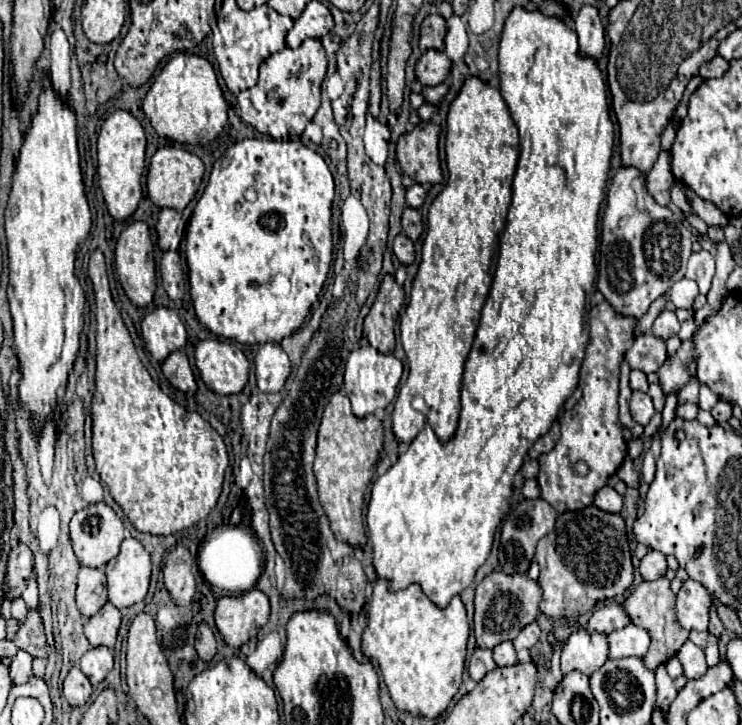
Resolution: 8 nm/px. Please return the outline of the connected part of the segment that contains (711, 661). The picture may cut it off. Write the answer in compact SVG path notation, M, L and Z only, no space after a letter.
M709 635L707 647L705 647L705 655L707 655L707 665L709 665L709 667L719 665L721 657L719 657L719 649L717 649L717 639L715 639L713 635Z

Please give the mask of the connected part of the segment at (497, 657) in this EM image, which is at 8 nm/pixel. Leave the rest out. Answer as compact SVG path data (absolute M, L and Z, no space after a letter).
M503 641L501 645L497 645L493 649L493 661L497 663L497 667L509 667L509 665L513 665L517 661L515 659L513 643L511 641Z

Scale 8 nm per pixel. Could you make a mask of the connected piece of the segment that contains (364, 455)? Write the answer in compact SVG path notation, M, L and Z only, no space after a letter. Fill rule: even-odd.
M341 391L333 393L325 411L323 411L323 419L319 425L319 435L317 435L317 455L315 455L315 477L317 477L317 485L319 485L319 497L321 497L321 505L329 517L331 523L331 531L335 533L335 537L339 541L347 541L349 545L365 545L367 537L365 537L365 529L363 529L363 495L365 489L371 481L371 477L375 475L375 465L381 457L383 451L383 423L375 417L355 417L349 405L349 397Z

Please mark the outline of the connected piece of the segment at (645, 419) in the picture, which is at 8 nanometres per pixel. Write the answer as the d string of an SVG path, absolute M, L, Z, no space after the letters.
M633 391L633 397L629 401L629 411L631 411L631 417L645 427L649 423L649 419L653 417L655 407L653 407L653 401L647 393Z

